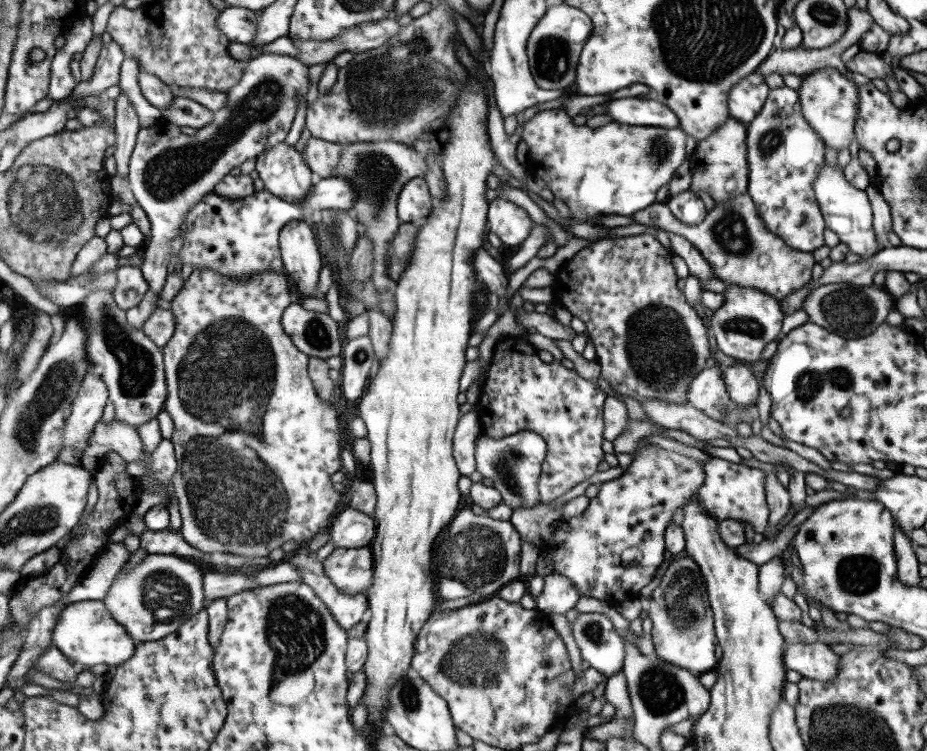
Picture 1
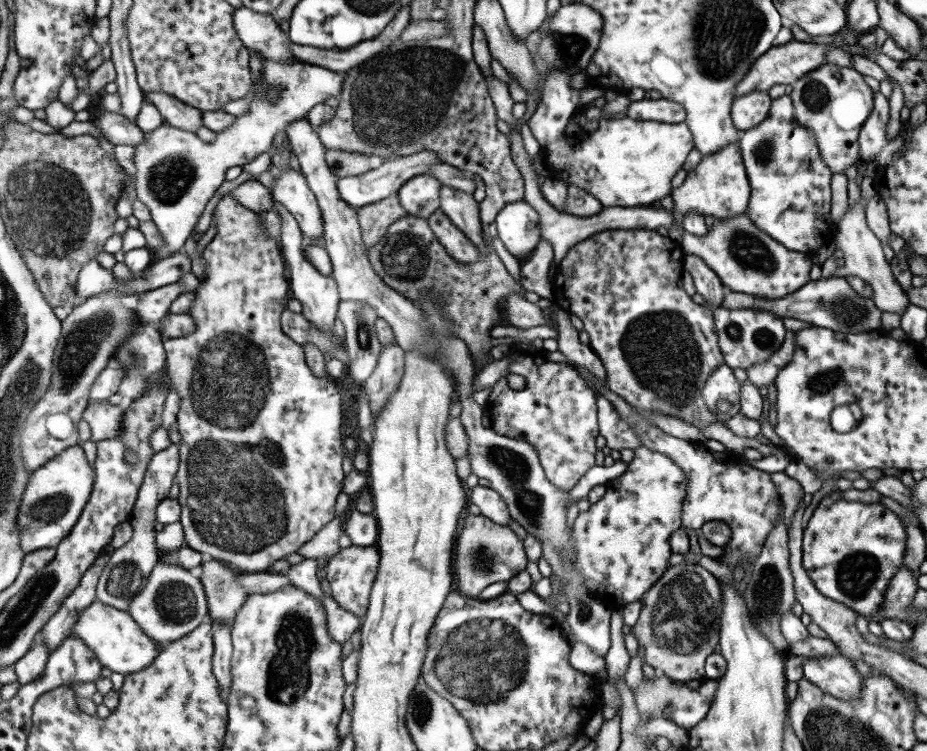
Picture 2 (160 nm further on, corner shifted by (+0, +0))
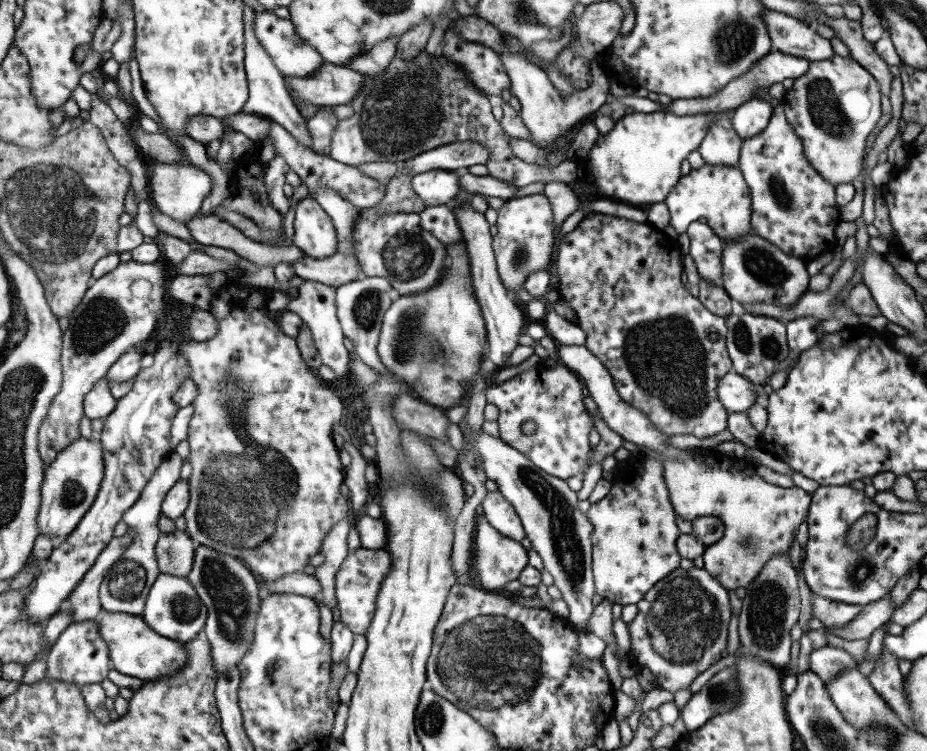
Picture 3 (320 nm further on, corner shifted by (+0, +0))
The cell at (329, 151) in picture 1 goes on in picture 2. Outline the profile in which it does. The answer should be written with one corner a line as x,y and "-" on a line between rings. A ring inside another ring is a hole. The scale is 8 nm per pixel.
325,149
324,161
337,179
359,176
374,167
371,157
359,152

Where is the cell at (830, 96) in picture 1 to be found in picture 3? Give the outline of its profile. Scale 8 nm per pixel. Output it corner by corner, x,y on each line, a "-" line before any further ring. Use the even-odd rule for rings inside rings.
833,55
825,60
808,61
807,70
793,79
792,86
785,90
780,100
786,121
803,145
806,161
825,183
834,188
841,184
850,185
861,172
865,140
881,116
879,94
878,82
853,58

